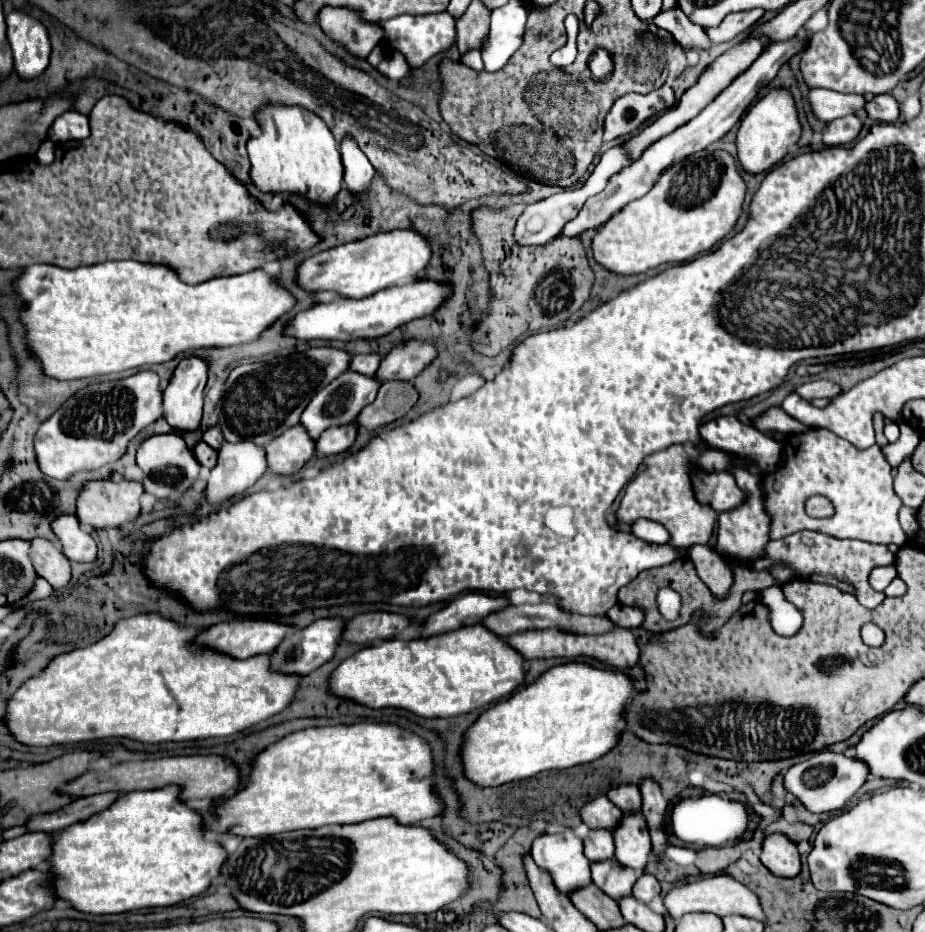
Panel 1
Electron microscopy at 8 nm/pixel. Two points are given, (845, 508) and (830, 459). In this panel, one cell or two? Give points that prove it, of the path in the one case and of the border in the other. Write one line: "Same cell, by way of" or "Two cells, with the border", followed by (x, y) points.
Same cell, by way of (850, 490), (842, 466)

